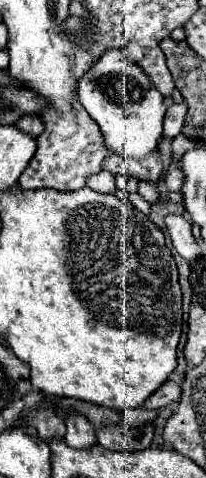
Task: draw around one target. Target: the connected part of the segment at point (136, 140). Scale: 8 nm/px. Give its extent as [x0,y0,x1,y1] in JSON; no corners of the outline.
[78,50,166,160]

